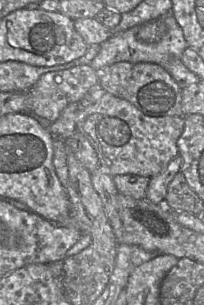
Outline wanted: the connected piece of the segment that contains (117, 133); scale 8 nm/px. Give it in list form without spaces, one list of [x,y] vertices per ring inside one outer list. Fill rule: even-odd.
[[[98,77],[98,87],[89,96],[85,97],[84,99],[78,102],[82,103],[83,108],[76,116],[75,133],[81,133],[89,140],[89,142],[95,149],[96,154],[98,156],[98,160],[99,160],[98,169],[100,169],[102,172],[110,176],[132,174],[132,175],[138,175],[138,176],[151,178],[163,172],[167,168],[170,161],[174,159],[175,157],[179,156],[177,140],[179,139],[179,137],[181,136],[184,130],[183,116],[149,117],[145,115],[144,113],[142,113],[139,109],[137,109],[133,104],[131,104],[129,101],[125,100],[124,98],[120,96],[114,96],[102,90],[99,87],[99,77]]]

